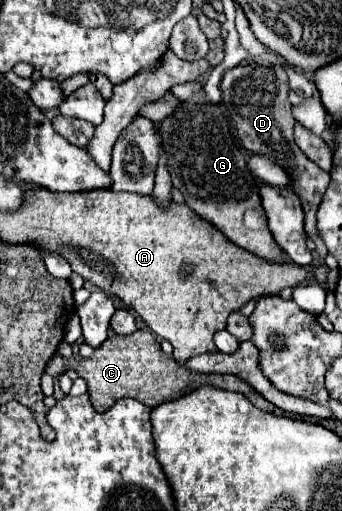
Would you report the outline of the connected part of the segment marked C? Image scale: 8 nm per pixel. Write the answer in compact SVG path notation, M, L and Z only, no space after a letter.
M136 330L130 336L110 336L100 348L94 350L90 358L82 356L70 356L70 358L52 358L46 366L46 372L50 374L52 370L62 370L62 368L74 368L88 384L88 394L92 398L92 404L98 412L106 412L110 406L114 406L116 400L120 398L138 398L142 404L154 408L166 400L174 400L184 396L186 392L192 392L192 388L210 384L222 390L234 390L244 394L256 408L274 412L276 408L262 398L250 384L242 382L238 376L232 374L198 374L188 368L182 368L176 364L172 356L166 356L156 342L154 334L150 330Z

